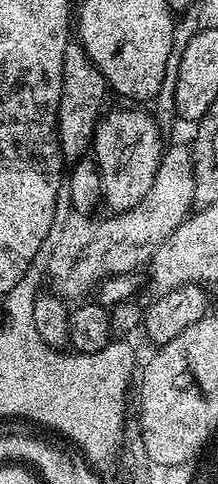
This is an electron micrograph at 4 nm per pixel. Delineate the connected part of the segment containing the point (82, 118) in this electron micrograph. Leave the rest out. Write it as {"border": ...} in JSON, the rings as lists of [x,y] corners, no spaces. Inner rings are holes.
{"border":[[[70,40],[63,53],[62,96],[59,98],[59,144],[65,165],[79,161],[91,147],[100,118],[100,106],[108,85],[101,72],[88,58],[88,53],[76,40]]]}

